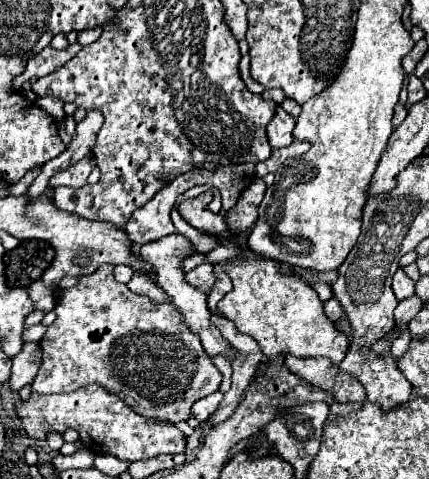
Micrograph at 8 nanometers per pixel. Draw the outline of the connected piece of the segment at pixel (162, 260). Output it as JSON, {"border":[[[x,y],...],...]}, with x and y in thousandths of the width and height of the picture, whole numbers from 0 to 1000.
{"border":[[[399,489],[399,493],[380,493],[371,497],[366,505],[347,505],[347,509],[333,509],[329,514],[329,539],[338,547],[347,547],[361,564],[366,564],[366,593],[394,614],[399,630],[408,635],[408,643],[427,656],[427,668],[436,672],[436,681],[459,693],[469,701],[469,718],[478,727],[478,735],[501,747],[501,743],[520,743],[529,747],[529,735],[538,731],[538,718],[515,701],[510,685],[492,672],[492,651],[483,643],[483,630],[478,630],[478,614],[469,605],[455,605],[455,597],[436,593],[431,580],[427,580],[427,568],[422,568],[422,547],[445,530],[441,522],[441,501],[417,493],[417,489]]]}

